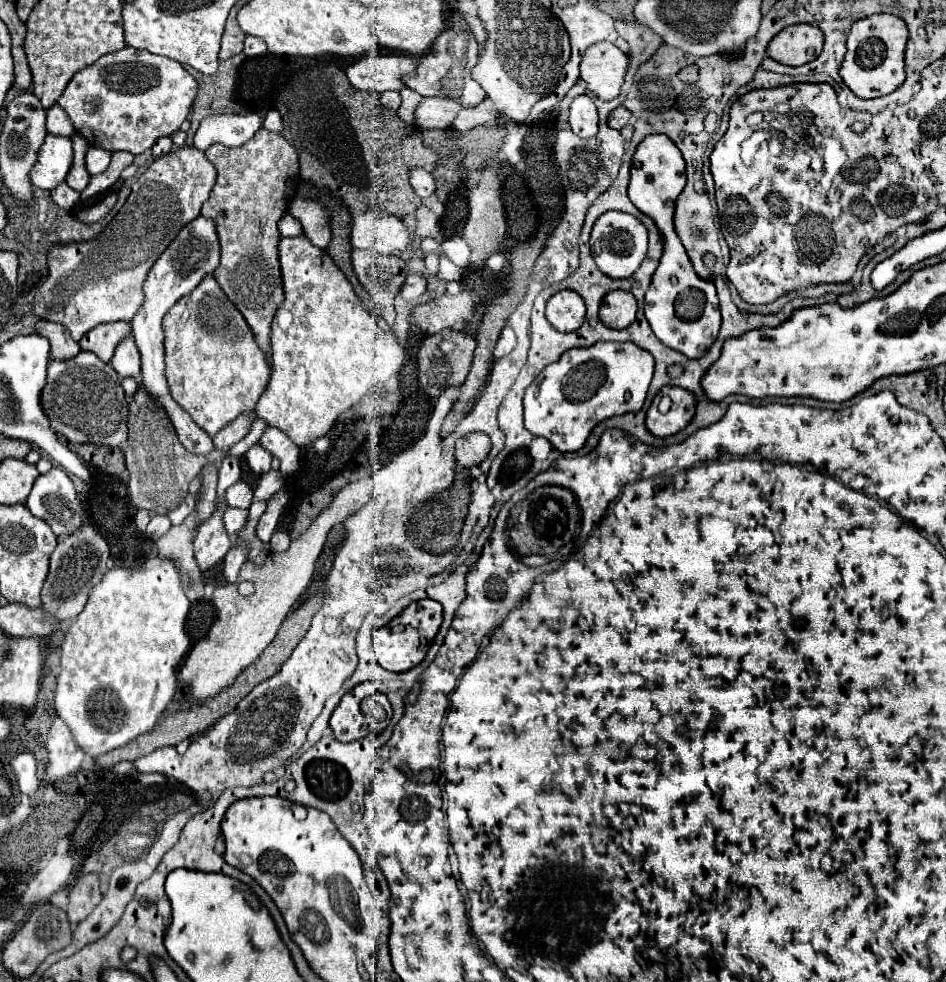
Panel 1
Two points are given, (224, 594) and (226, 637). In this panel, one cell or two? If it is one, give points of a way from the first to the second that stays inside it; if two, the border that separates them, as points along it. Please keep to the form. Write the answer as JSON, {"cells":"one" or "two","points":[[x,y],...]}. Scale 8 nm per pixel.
{"cells":"one","points":[[224,616]]}

